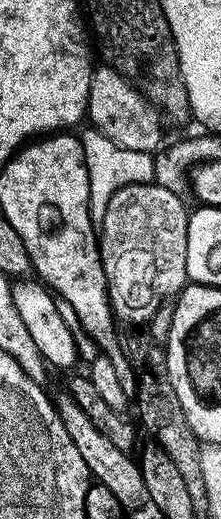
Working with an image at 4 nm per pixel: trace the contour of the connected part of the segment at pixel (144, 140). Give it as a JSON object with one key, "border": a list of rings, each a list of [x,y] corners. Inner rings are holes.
{"border":[[[108,66],[94,67],[91,86],[89,87],[89,106],[87,120],[92,127],[101,130],[104,124],[113,124],[108,133],[111,142],[123,146],[127,150],[143,150],[155,153],[162,147],[161,124],[162,117],[156,108],[116,70]]]}

